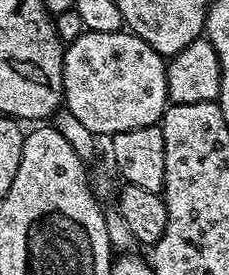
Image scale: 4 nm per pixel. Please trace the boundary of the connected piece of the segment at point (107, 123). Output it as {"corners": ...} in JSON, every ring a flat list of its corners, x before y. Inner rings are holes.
{"corners":[[83,32,79,39,68,42,63,49,63,105,68,113,83,123,94,135,112,138,114,133,135,131,135,127,151,127,160,122,170,104,167,91,166,58,154,51,135,34]]}

